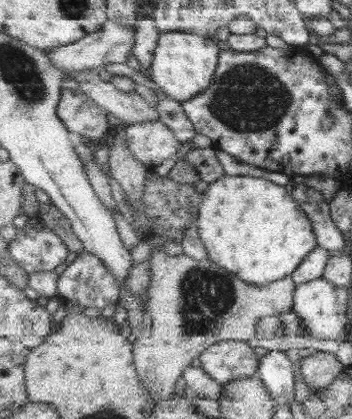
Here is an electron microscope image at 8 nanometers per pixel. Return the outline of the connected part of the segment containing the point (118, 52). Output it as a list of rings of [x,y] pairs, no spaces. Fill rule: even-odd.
[[[114,20],[106,21],[101,31],[94,32],[92,35],[87,35],[84,39],[78,40],[73,44],[54,48],[47,52],[49,60],[53,62],[56,69],[64,71],[84,71],[97,70],[99,67],[104,67],[106,64],[124,63],[127,64],[129,53],[134,48],[134,33],[132,28],[126,28]]]

